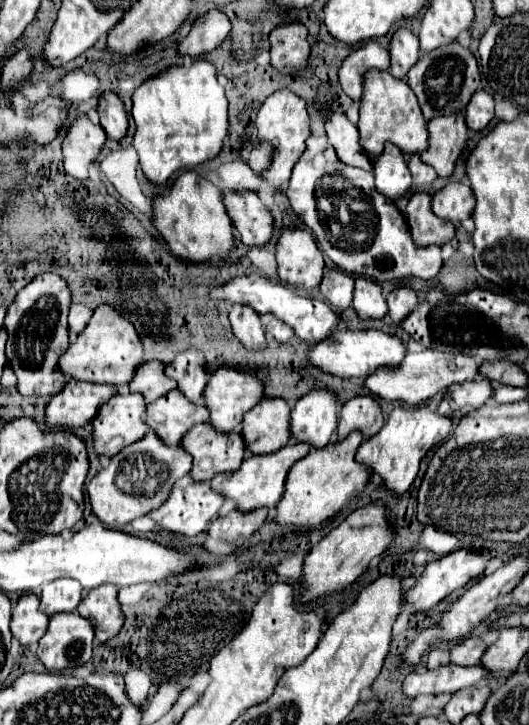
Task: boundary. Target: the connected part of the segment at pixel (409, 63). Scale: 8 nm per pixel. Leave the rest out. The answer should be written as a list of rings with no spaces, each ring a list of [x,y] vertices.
[[[401,27],[391,39],[391,69],[397,79],[405,79],[407,71],[419,61],[419,39],[405,27]]]

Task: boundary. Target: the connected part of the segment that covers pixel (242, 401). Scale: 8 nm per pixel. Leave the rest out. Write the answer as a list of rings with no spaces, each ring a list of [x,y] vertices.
[[[219,367],[207,381],[207,387],[203,391],[205,407],[209,409],[209,423],[219,433],[229,433],[239,427],[243,421],[243,415],[255,407],[257,401],[263,399],[263,383],[257,377],[245,375],[241,371],[235,371],[231,367]]]

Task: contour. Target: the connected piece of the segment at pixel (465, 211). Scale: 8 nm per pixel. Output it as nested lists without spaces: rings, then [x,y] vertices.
[[[451,181],[445,185],[439,193],[433,195],[433,213],[441,219],[447,219],[451,223],[461,223],[463,219],[469,219],[473,215],[475,197],[467,183]]]

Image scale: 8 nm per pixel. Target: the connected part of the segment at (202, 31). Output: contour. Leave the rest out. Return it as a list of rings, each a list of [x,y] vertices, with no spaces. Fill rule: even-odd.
[[[217,9],[207,11],[205,15],[193,21],[193,27],[187,33],[187,37],[179,41],[177,53],[189,55],[189,57],[205,55],[213,51],[219,43],[223,43],[223,39],[229,37],[229,31],[231,31],[231,23],[225,13]]]

